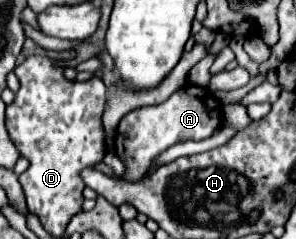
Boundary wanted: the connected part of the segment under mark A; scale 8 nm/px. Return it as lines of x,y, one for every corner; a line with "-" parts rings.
187,84
181,90
177,90
163,104
145,106
145,108
137,108
129,112
119,122
117,134
115,134
115,154
125,164
125,174
121,178
129,182
141,180
151,168
151,162
161,152
165,152
177,142
209,138
219,126
221,126
221,108
217,100
213,98
211,92
193,84

